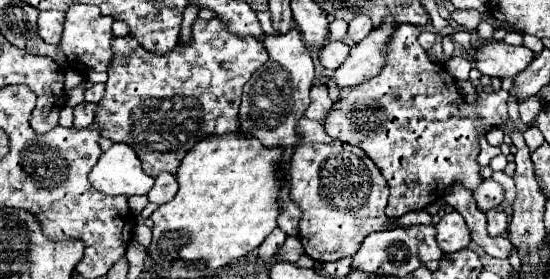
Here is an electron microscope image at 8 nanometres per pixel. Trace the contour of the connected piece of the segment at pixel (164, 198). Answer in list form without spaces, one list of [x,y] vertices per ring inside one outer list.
[[[161,172],[159,176],[155,176],[155,186],[147,194],[149,202],[165,204],[165,202],[169,202],[177,194],[177,188],[179,188],[179,184],[177,184],[175,176],[169,174],[169,172]]]

